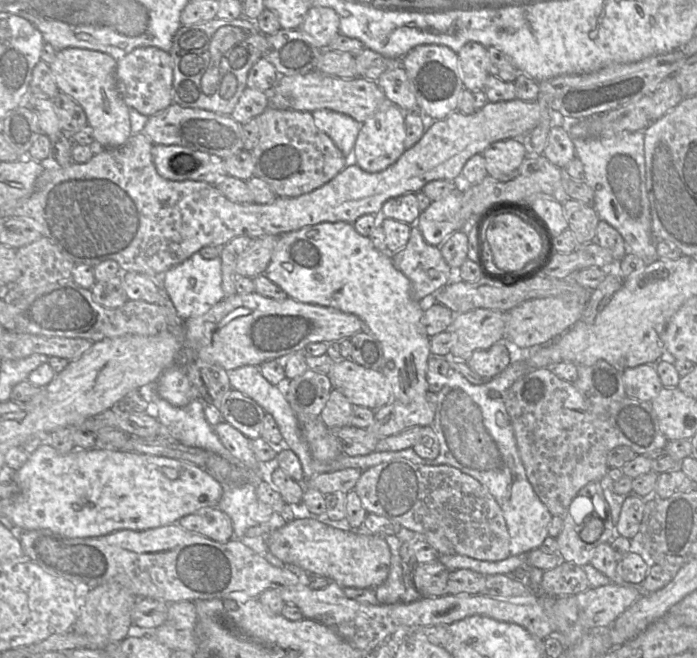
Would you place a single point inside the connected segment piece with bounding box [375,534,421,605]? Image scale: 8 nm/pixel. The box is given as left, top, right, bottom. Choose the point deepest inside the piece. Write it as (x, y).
(398, 587)

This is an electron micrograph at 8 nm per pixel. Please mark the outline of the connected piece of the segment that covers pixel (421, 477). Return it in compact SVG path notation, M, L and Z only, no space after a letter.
M406 459L391 460L364 470L353 489L359 496L362 506L368 514L376 514L397 522L402 527L416 532L419 536L424 536L428 532L434 532L437 535L444 535L452 544L455 554L467 556L481 561L496 562L507 559L510 554L510 536L502 510L487 488L476 479L461 472L457 468L449 465L426 466L412 463Z

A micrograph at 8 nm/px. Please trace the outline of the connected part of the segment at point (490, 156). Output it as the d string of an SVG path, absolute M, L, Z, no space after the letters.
M508 138L492 143L482 153L490 176L512 175L527 157L524 145L516 138Z

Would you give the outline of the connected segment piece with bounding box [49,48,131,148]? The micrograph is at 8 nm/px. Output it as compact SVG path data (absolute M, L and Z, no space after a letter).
M65 48L57 51L54 61L49 64L57 87L83 108L88 125L93 129L94 139L104 148L119 147L131 136L129 107L124 103L116 87L116 63L117 60L107 53L84 48Z

